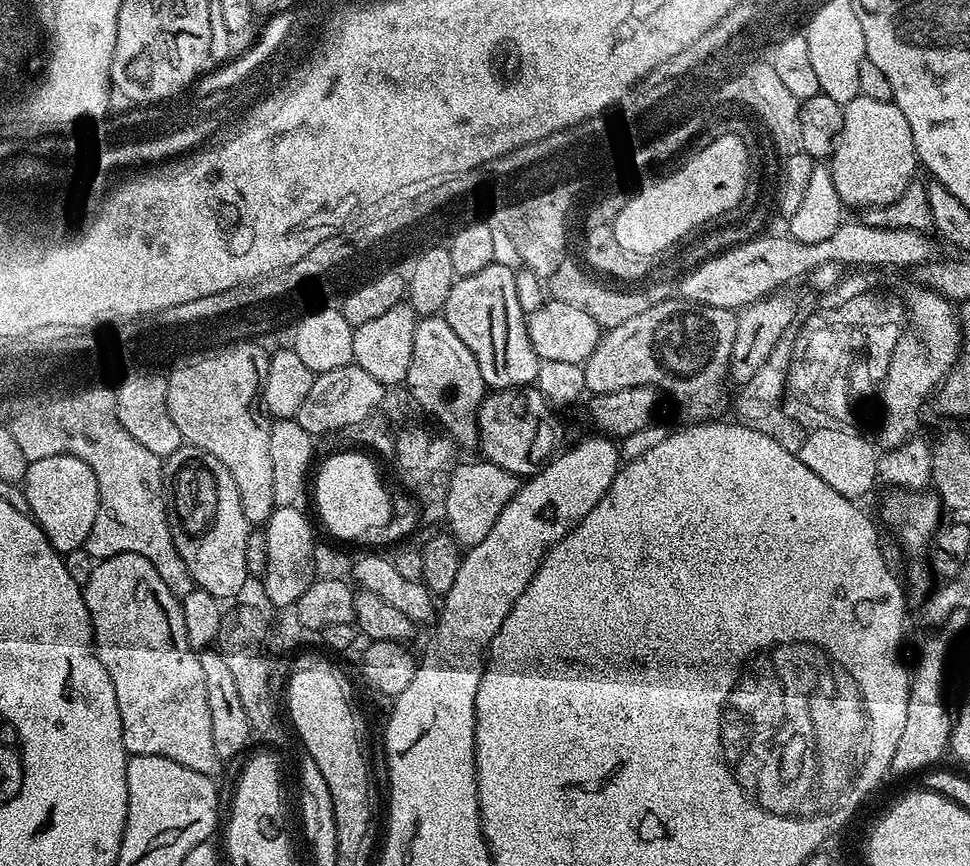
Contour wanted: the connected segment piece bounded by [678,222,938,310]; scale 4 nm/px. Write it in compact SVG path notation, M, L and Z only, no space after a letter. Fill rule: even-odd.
M845 222L822 242L798 242L792 236L757 235L742 246L734 246L721 256L702 262L692 272L687 272L678 281L679 299L695 304L705 304L715 308L743 310L755 300L773 295L783 284L800 280L815 272L818 266L853 264L853 269L908 268L915 269L917 264L927 264L937 259L937 241L928 237L927 231L919 228L879 228L866 226L863 222Z

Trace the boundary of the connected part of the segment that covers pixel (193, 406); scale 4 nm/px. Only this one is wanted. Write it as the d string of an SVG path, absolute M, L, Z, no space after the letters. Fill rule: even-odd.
M243 342L229 344L219 356L209 357L192 368L181 369L177 373L171 371L166 376L168 381L168 409L174 418L174 426L178 426L181 441L193 448L206 450L206 454L214 454L226 470L230 470L230 478L234 478L234 486L238 486L238 498L242 502L242 514L249 525L263 526L267 524L274 502L274 469L270 466L270 434L269 425L264 424L262 404L258 397L262 392L262 378L268 372L269 353L259 348L259 343Z

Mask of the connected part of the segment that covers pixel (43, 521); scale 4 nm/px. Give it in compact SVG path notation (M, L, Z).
M73 456L42 458L28 465L22 487L26 501L29 502L29 513L46 534L52 549L61 554L76 551L79 553L94 526L94 518L98 518L98 482L94 478L94 470L90 470L90 466L82 462L82 458Z

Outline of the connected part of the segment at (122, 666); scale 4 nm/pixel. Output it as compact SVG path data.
M118 554L114 558L106 558L91 565L92 573L88 581L83 581L82 591L84 605L88 616L92 620L92 634L96 656L106 666L106 674L110 674L110 682L114 686L114 698L118 698L118 714L122 718L122 742L129 756L161 756L170 758L170 762L179 762L181 766L190 766L190 770L198 770L198 774L206 774L213 778L219 777L222 762L218 758L218 750L214 750L214 737L210 730L210 702L206 702L206 678L202 675L202 662L197 649L190 646L186 638L186 622L182 622L180 600L158 578L158 570L146 559L138 554Z

